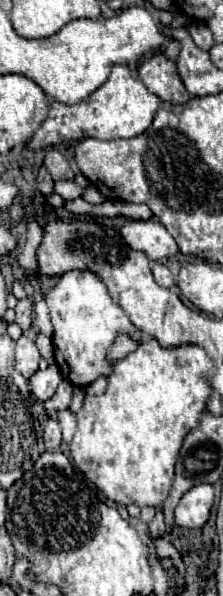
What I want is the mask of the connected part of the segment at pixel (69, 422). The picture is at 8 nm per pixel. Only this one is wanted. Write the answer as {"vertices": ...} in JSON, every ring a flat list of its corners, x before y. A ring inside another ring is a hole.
{"vertices":[[63,410,63,413,58,414,58,422,62,429,62,440,66,443,69,443,77,428,77,420,75,413,72,411]]}

